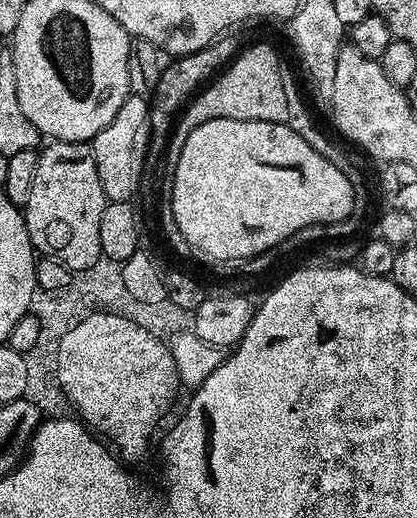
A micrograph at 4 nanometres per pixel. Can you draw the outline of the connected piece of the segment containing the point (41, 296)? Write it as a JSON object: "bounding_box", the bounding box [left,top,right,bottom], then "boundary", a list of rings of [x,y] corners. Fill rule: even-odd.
{"bounding_box":[29,256,177,345],"boundary":[[[100,256],[93,267],[78,270],[72,276],[69,287],[61,287],[61,291],[45,291],[39,289],[31,300],[29,312],[41,323],[41,335],[39,336],[39,345],[57,343],[77,323],[84,321],[90,313],[116,313],[119,317],[129,319],[137,323],[137,327],[145,327],[154,337],[170,339],[174,337],[175,325],[167,321],[167,309],[175,309],[177,303],[166,300],[161,303],[141,303],[141,299],[133,299],[125,287],[125,279],[121,279],[122,264],[118,261],[111,261],[105,256]]]}

